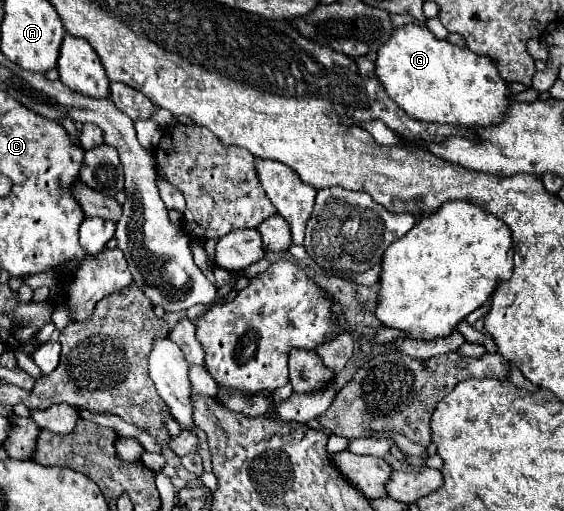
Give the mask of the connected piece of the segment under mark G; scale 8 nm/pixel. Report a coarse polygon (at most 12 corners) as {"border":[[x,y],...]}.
{"border":[[397,27],[375,79],[427,123],[499,123],[507,83],[489,57]]}

